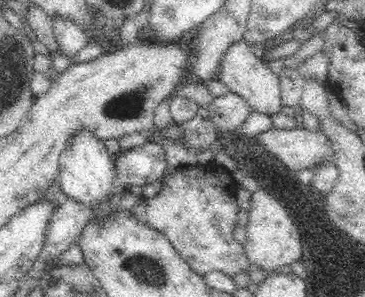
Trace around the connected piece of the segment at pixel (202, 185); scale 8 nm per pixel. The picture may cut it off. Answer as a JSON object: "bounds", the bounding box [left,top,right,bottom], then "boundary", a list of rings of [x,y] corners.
{"bounds":[129,163,250,278],"boundary":[[[215,163],[207,166],[167,168],[160,191],[153,197],[141,199],[129,213],[148,227],[163,233],[194,273],[204,277],[208,272],[216,270],[233,278],[238,273],[246,272],[250,265],[243,244],[234,240],[232,233],[238,221],[236,214],[240,209],[236,206],[236,185],[230,172]]]}

